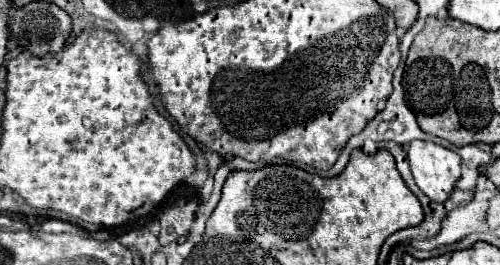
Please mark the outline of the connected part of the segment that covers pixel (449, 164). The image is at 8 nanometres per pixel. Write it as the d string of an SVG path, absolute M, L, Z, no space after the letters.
M412 141L408 161L416 185L432 199L446 201L460 179L460 155L432 141Z

